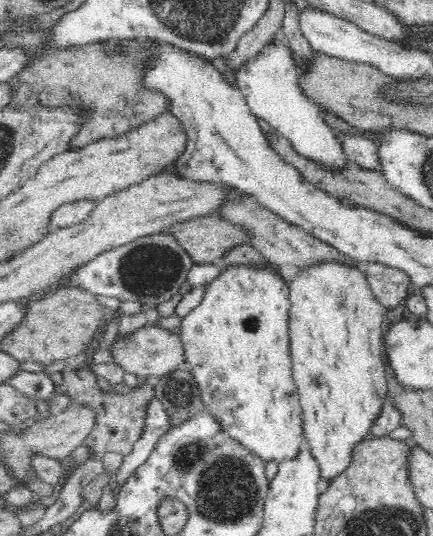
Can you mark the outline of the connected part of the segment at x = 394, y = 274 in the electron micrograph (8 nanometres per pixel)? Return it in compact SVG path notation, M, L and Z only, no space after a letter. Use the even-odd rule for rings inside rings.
M377 262L367 263L363 267L372 292L380 304L392 309L404 304L413 284L406 271Z

